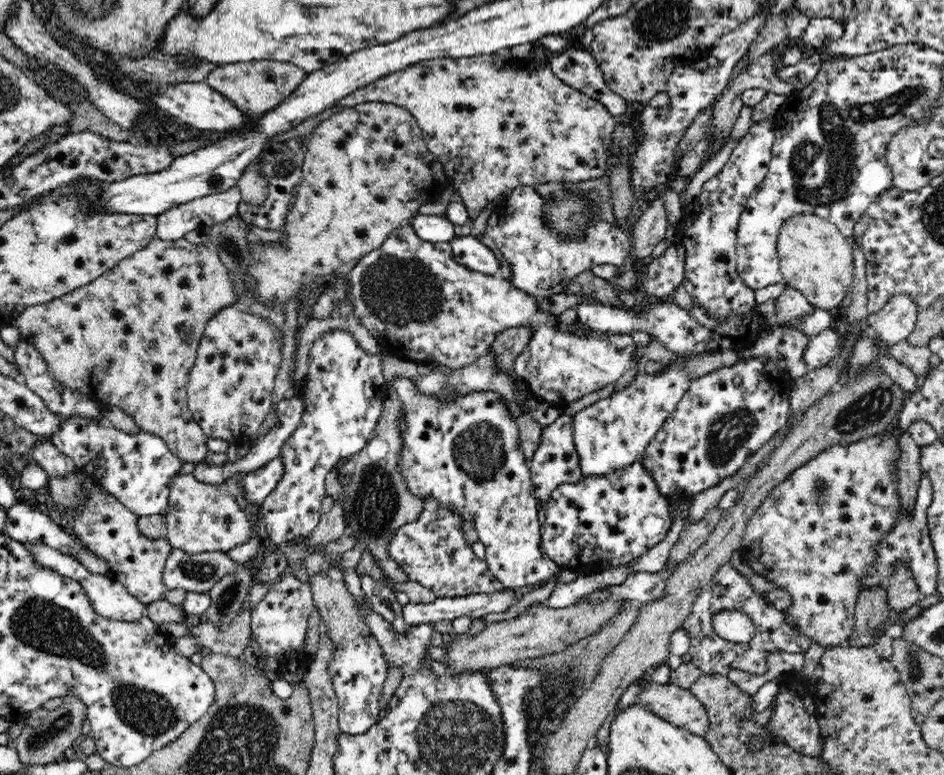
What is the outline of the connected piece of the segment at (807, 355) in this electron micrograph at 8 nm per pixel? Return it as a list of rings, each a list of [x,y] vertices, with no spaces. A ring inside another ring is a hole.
[[[828,327],[809,337],[808,346],[804,352],[804,361],[808,368],[822,368],[822,366],[828,366],[830,360],[839,358],[840,353],[844,350],[840,336],[837,331]]]

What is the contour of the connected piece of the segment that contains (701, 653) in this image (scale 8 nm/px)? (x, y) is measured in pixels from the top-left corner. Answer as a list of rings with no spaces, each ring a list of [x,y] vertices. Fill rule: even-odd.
[[[730,563],[722,565],[712,577],[712,580],[699,591],[692,605],[690,615],[684,622],[683,629],[690,635],[690,662],[694,663],[704,675],[721,674],[727,676],[732,668],[744,670],[750,674],[766,674],[768,665],[767,654],[770,651],[782,651],[803,654],[814,643],[804,636],[794,625],[794,621],[771,604],[768,604],[757,588],[750,586],[746,577],[742,576]],[[738,611],[746,614],[754,623],[756,634],[751,641],[735,643],[727,641],[716,634],[713,617],[718,612]]]

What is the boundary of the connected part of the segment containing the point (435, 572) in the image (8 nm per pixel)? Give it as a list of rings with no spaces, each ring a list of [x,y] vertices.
[[[426,499],[423,504],[424,511],[418,521],[406,524],[395,532],[394,538],[390,540],[390,559],[396,561],[398,568],[401,568],[408,580],[414,580],[426,588],[430,588],[437,598],[456,598],[472,594],[490,594],[506,590],[506,587],[490,572],[485,560],[478,559],[472,545],[464,539],[462,522],[464,519],[458,513],[452,513],[448,509],[440,508],[437,499]]]

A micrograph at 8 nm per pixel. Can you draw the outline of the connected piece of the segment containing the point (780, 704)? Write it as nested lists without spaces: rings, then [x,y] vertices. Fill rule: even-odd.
[[[798,684],[798,694],[794,690],[789,690],[786,687],[776,696],[774,700],[774,710],[767,724],[764,725],[770,733],[778,735],[782,742],[790,746],[799,754],[819,758],[822,755],[822,735],[820,735],[820,725],[815,715],[810,715],[804,707],[802,696],[806,694],[806,688]]]

